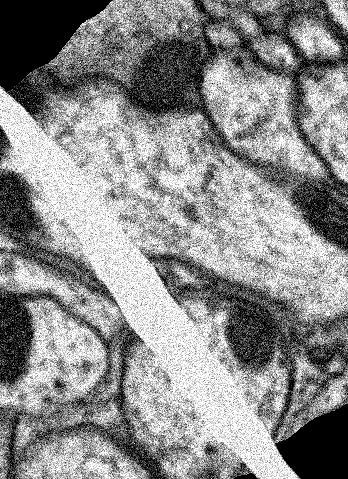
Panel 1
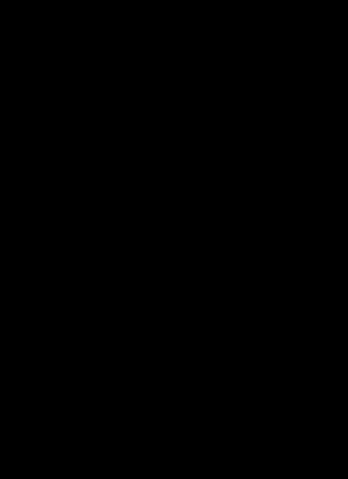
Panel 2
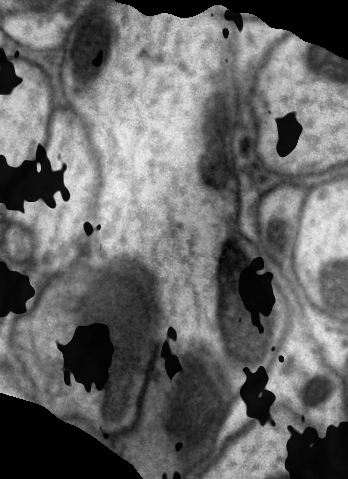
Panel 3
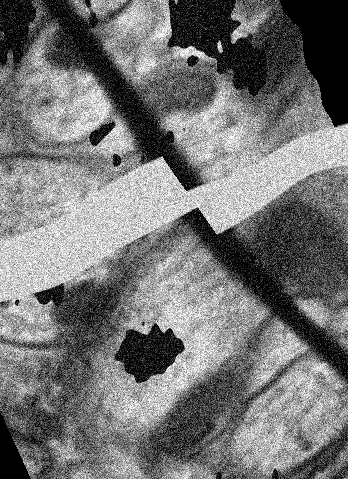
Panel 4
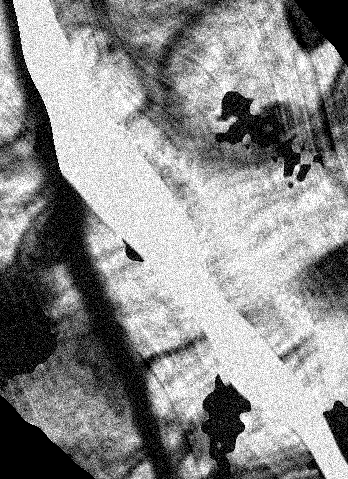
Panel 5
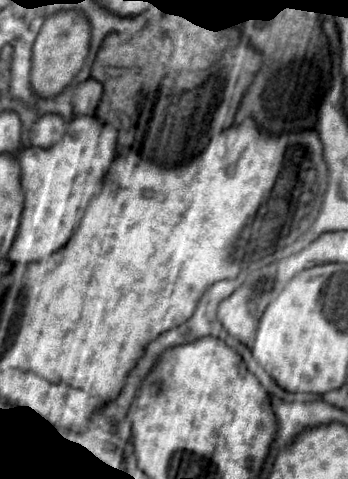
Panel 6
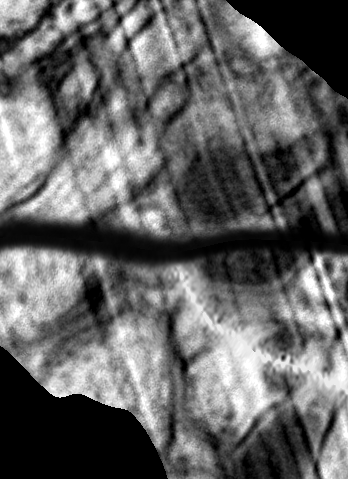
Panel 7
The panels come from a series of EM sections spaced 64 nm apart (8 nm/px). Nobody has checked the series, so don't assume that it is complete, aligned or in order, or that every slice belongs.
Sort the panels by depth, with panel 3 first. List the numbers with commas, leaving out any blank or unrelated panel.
3, 7, 6, 5, 4, 1

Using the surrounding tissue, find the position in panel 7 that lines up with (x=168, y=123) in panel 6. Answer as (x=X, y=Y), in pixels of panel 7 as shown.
(x=225, y=173)

